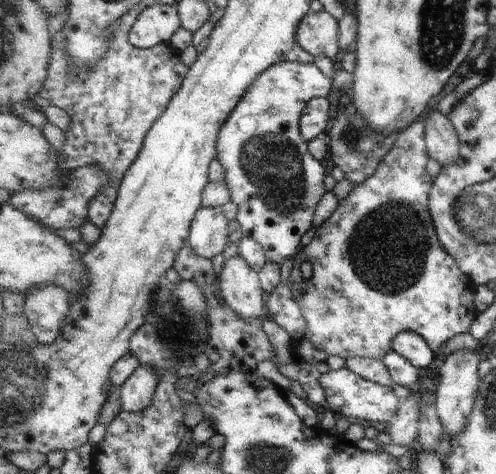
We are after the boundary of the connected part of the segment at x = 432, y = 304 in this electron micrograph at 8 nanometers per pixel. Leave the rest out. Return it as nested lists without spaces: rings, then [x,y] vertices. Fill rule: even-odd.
[[[418,120],[403,131],[391,152],[380,164],[380,172],[356,185],[349,198],[344,198],[335,214],[315,231],[311,242],[292,266],[291,294],[307,320],[305,338],[327,355],[383,360],[392,350],[394,338],[411,330],[419,333],[436,355],[443,346],[461,333],[469,333],[480,310],[475,304],[478,285],[459,268],[458,261],[445,248],[438,236],[430,211],[430,192],[434,178],[427,172],[430,153],[426,145],[426,124]],[[310,262],[312,278],[305,280],[301,264]]]

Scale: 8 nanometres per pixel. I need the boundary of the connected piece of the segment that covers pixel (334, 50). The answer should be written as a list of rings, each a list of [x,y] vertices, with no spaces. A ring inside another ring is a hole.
[[[325,12],[310,13],[299,24],[298,41],[313,56],[333,58],[341,52],[340,20]]]

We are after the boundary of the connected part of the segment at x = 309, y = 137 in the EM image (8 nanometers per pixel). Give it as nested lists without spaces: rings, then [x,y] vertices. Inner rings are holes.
[[[314,98],[303,111],[301,129],[305,140],[310,143],[327,133],[333,119],[333,98]]]

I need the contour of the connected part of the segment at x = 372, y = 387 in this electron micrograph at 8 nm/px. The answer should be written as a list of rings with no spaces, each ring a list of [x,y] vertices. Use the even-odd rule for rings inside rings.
[[[346,366],[322,374],[320,382],[325,390],[328,406],[335,414],[347,416],[347,418],[359,418],[359,420],[367,420],[367,422],[371,420],[371,422],[389,424],[390,420],[399,412],[401,402],[393,388],[387,388],[387,386],[357,376]]]

